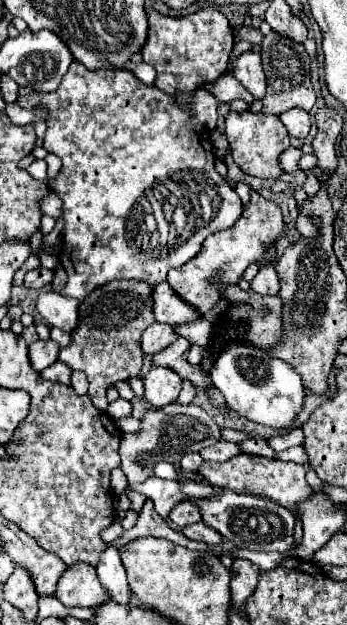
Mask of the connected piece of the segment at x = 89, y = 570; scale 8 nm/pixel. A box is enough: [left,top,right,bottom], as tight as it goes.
[56,563,108,607]

